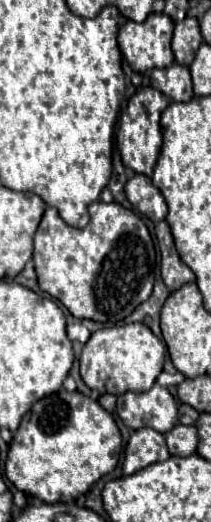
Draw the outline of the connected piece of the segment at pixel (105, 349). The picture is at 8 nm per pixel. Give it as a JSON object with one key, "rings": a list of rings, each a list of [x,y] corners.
{"rings":[[[140,322],[96,330],[84,344],[80,376],[90,390],[120,396],[124,392],[148,392],[164,366],[164,344]]]}

